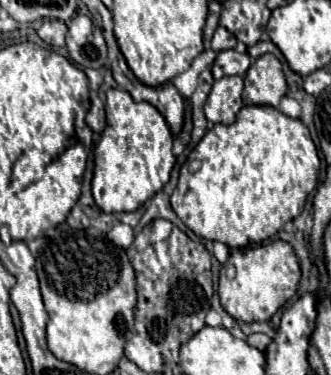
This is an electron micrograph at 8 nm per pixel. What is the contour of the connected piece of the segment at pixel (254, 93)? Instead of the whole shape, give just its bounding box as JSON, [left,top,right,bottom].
[244,53,286,107]

